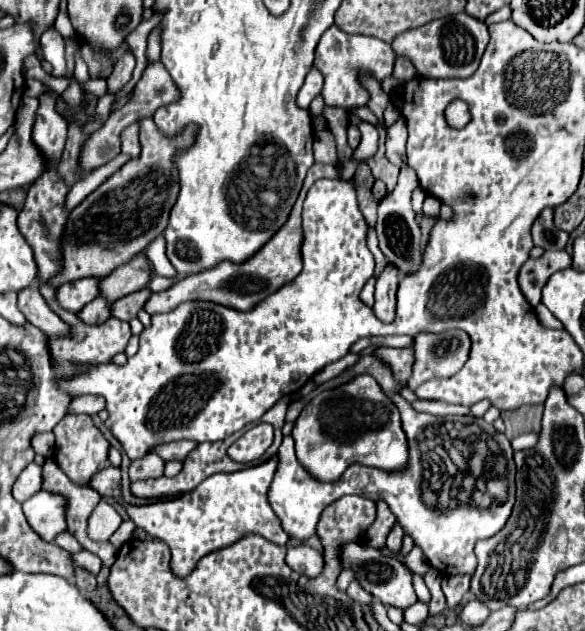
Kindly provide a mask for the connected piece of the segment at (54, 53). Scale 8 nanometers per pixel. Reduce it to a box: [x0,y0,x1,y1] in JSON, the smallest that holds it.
[40,28,62,66]

